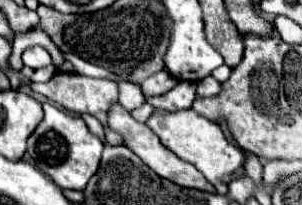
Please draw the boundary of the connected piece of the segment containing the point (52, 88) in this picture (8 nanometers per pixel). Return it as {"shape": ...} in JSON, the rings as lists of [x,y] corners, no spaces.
{"shape":[[[56,72],[48,82],[44,84],[30,84],[30,88],[38,94],[42,94],[44,98],[64,106],[68,112],[76,112],[76,114],[92,114],[94,118],[98,118],[104,126],[104,136],[106,136],[106,144],[110,146],[122,146],[124,140],[120,134],[112,132],[106,118],[108,112],[112,108],[112,104],[118,102],[118,84],[112,80],[96,80],[96,78],[86,78],[80,74],[70,74],[70,72]]]}

